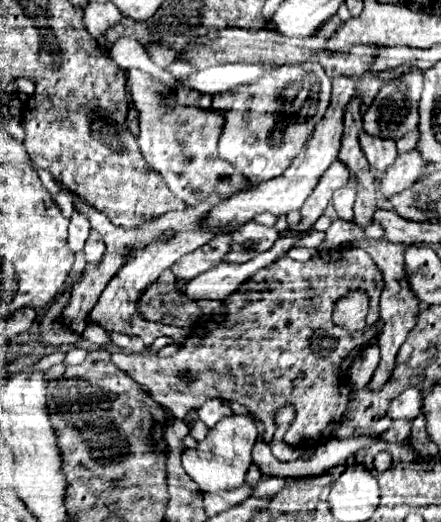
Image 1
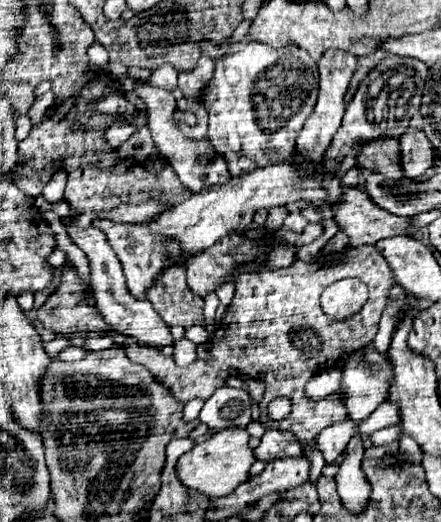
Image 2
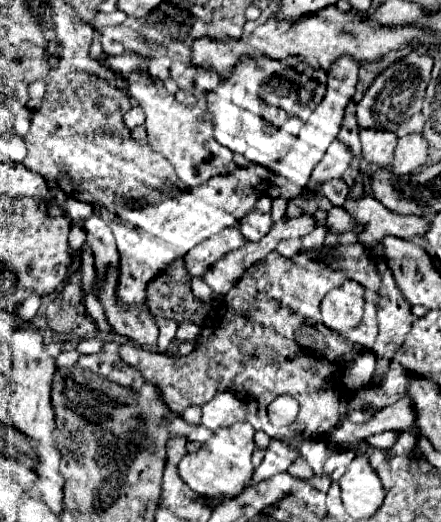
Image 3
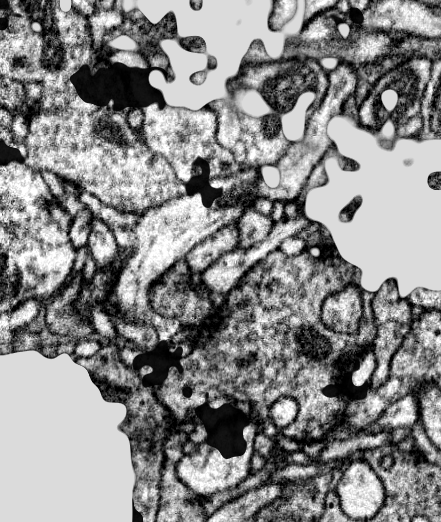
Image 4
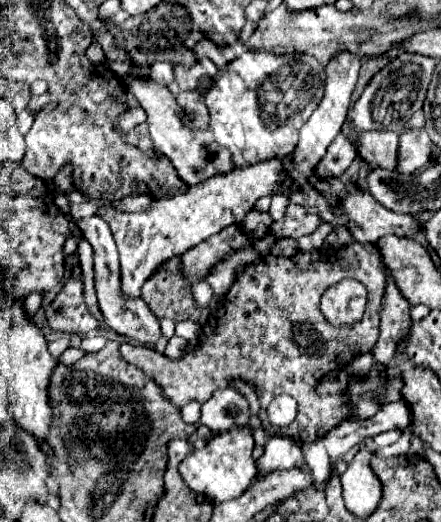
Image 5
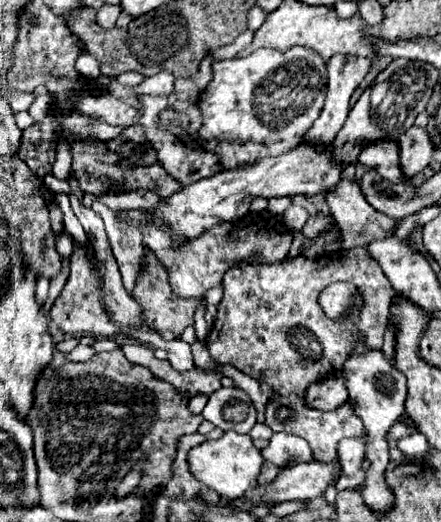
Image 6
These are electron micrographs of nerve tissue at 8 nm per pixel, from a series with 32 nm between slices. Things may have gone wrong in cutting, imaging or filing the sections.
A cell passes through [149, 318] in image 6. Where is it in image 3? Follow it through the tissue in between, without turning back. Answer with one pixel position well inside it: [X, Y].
[169, 295]

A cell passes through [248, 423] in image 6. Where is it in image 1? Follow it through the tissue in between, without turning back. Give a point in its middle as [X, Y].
[213, 410]

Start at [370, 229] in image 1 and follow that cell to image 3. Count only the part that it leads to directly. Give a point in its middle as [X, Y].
[338, 222]

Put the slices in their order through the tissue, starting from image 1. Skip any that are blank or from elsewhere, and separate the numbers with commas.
1, 4, 3, 5, 2, 6

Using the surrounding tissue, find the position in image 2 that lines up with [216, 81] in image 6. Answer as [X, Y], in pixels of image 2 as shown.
[216, 77]

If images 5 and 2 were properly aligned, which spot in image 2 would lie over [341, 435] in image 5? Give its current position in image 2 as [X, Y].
[335, 433]

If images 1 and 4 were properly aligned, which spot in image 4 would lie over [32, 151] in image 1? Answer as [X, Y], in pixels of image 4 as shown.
[34, 151]

